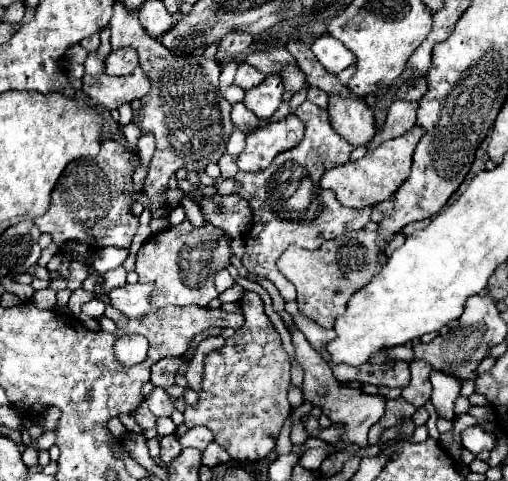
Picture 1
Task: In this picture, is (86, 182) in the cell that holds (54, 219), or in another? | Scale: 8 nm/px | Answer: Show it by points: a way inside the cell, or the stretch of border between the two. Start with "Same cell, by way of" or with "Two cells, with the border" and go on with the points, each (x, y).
Same cell, by way of (75, 204)

